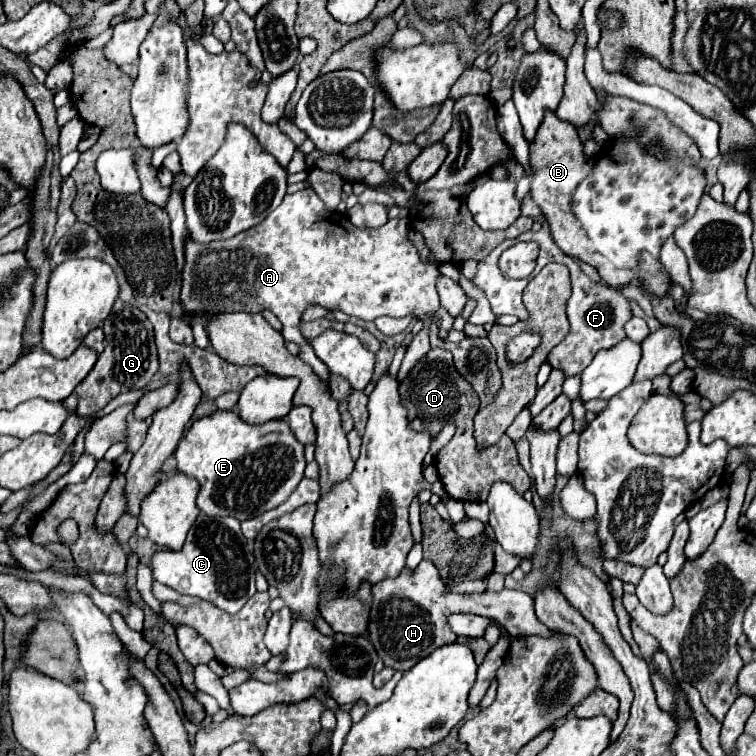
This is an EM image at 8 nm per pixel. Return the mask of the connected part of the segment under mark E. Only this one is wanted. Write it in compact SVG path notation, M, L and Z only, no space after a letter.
M218 410L210 416L196 420L188 434L180 440L176 448L178 470L200 482L198 508L212 516L234 516L238 520L248 520L260 516L288 500L304 478L304 444L298 442L286 420L270 420L264 424L246 424L236 412Z

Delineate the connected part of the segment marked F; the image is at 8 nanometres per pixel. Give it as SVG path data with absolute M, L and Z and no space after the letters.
M546 224L542 226L540 232L532 232L532 230L530 230L530 232L520 234L520 236L514 238L514 240L520 240L520 242L522 242L522 240L538 240L540 256L538 256L538 264L536 264L532 276L536 276L536 274L538 274L546 264L550 264L550 262L566 264L568 270L570 270L570 278L572 278L572 296L570 296L570 300L568 300L570 334L564 338L564 342L560 342L554 350L550 350L548 362L552 364L552 368L562 368L566 376L578 374L580 370L584 370L584 368L592 362L592 358L594 358L594 354L596 354L598 350L610 348L610 346L614 346L616 342L620 342L620 340L626 336L626 334L624 334L624 324L626 324L628 318L632 316L630 304L628 304L628 300L626 300L620 292L616 292L616 290L612 290L612 288L608 288L608 286L600 286L600 284L596 284L596 282L592 282L592 280L578 268L578 264L576 264L568 254L564 254L564 252L552 242L552 236L548 234L548 226L546 226Z

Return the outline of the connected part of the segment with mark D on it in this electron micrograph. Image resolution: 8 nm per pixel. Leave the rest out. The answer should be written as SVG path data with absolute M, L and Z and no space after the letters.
M430 348L426 356L422 356L416 366L408 372L408 376L400 382L400 400L408 410L408 424L412 430L430 430L432 440L442 432L446 422L456 424L456 434L450 444L438 450L434 458L434 466L438 470L438 478L442 480L450 498L456 500L476 500L484 502L494 480L510 482L520 494L524 494L532 482L526 470L518 462L518 454L514 442L504 434L494 446L478 448L474 438L474 414L478 410L478 394L472 384L454 368L452 354L446 348Z

